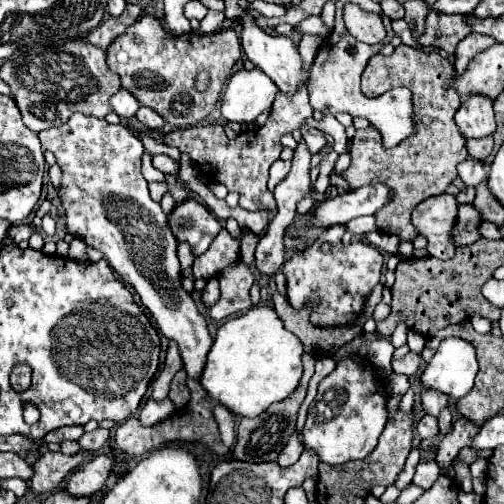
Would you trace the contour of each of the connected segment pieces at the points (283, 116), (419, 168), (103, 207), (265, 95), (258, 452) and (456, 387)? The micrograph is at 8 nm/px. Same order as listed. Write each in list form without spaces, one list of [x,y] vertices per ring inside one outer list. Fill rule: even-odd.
[[[299,88],[299,92],[295,92],[295,96],[279,94],[273,104],[267,124],[257,130],[241,132],[235,138],[227,138],[223,132],[223,126],[219,126],[219,124],[217,126],[191,126],[185,130],[173,130],[173,132],[165,134],[163,142],[189,154],[193,164],[201,168],[203,176],[225,184],[227,190],[239,192],[241,208],[245,208],[249,212],[267,210],[269,220],[273,220],[273,216],[277,214],[277,206],[275,206],[273,192],[269,192],[269,188],[267,188],[267,178],[269,178],[269,166],[279,158],[281,148],[283,148],[279,138],[287,132],[301,128],[301,124],[305,124],[305,120],[311,116],[313,116],[313,108],[309,104],[309,94],[305,88]]]
[[[405,44],[397,46],[391,56],[371,56],[361,76],[361,90],[367,98],[377,98],[391,88],[405,86],[411,90],[413,108],[417,110],[417,130],[391,150],[383,148],[381,134],[373,126],[357,130],[349,150],[351,164],[345,172],[341,172],[341,178],[349,182],[349,190],[381,182],[393,192],[391,202],[375,212],[375,220],[377,230],[397,234],[401,236],[401,240],[415,240],[419,232],[411,224],[413,208],[425,198],[443,194],[447,186],[457,178],[457,164],[467,158],[465,140],[463,136],[459,136],[453,120],[457,108],[461,106],[461,98],[455,88],[451,88],[451,78],[453,66],[439,52],[421,52]]]
[[[71,114],[71,118],[65,124],[39,132],[39,140],[43,150],[49,150],[55,154],[57,164],[63,170],[57,196],[65,210],[67,232],[83,240],[89,248],[103,252],[105,260],[115,270],[115,274],[123,278],[125,282],[129,282],[135,288],[135,292],[141,296],[141,302],[147,306],[147,310],[155,318],[161,334],[179,344],[187,374],[193,380],[199,380],[213,340],[207,330],[207,322],[199,314],[193,298],[185,290],[181,290],[181,286],[173,286],[171,290],[165,290],[165,274],[181,274],[179,258],[177,258],[177,240],[169,228],[167,216],[163,214],[159,202],[151,200],[147,190],[147,180],[141,174],[141,154],[145,152],[143,144],[125,126],[109,124],[107,120],[95,120],[83,114]]]
[[[243,68],[231,76],[223,94],[221,112],[229,122],[253,122],[261,112],[271,108],[275,90],[275,82],[263,70]]]
[[[305,354],[303,356],[303,364],[305,364],[305,372],[301,376],[299,388],[295,388],[295,392],[283,400],[283,402],[275,402],[271,408],[267,408],[263,414],[259,414],[257,418],[241,418],[239,420],[239,428],[237,428],[237,442],[233,446],[233,458],[235,460],[245,460],[245,462],[273,462],[277,460],[279,452],[287,446],[291,434],[295,432],[295,420],[297,420],[297,410],[305,398],[307,392],[307,384],[313,376],[313,366],[315,366],[315,356],[313,354]]]
[[[455,336],[443,338],[421,376],[421,388],[431,388],[459,400],[473,388],[475,374],[477,358],[473,344]]]

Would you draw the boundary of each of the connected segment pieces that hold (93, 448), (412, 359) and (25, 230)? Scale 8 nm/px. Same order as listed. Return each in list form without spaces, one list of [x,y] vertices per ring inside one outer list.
[[[97,428],[93,432],[83,434],[79,438],[79,446],[81,446],[81,450],[87,450],[87,452],[99,452],[101,446],[107,442],[107,438],[109,438],[109,430]]]
[[[409,352],[409,354],[405,354],[401,360],[393,360],[391,366],[393,366],[393,372],[397,372],[397,374],[405,374],[405,376],[411,376],[411,374],[417,372],[419,362],[421,362],[421,354]]]
[[[17,224],[17,226],[11,226],[9,236],[13,238],[15,244],[19,244],[21,240],[29,240],[33,232],[35,232],[35,228],[31,224]]]

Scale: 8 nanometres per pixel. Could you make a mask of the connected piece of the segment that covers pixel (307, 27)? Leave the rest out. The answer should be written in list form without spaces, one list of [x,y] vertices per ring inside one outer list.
[[[309,16],[305,18],[299,26],[297,26],[299,32],[303,34],[317,34],[317,36],[327,36],[331,32],[331,28],[327,28],[321,20],[321,16]]]

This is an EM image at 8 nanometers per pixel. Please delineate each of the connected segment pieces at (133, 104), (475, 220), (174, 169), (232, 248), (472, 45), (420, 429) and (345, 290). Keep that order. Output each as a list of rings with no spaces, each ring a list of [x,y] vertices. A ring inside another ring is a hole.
[[[121,88],[117,94],[111,96],[111,106],[113,106],[115,114],[121,116],[121,118],[133,118],[135,112],[139,110],[137,98],[125,88]]]
[[[461,204],[459,206],[459,220],[455,226],[455,242],[459,246],[477,242],[481,238],[481,234],[479,234],[481,224],[483,224],[483,218],[477,212],[477,208],[473,204]]]
[[[165,154],[153,156],[153,166],[155,166],[157,170],[161,170],[165,176],[171,174],[171,176],[177,178],[177,174],[179,174],[179,162],[173,160],[173,158],[169,158],[169,156],[165,156]]]
[[[223,228],[217,234],[217,238],[211,242],[209,250],[195,258],[193,274],[195,274],[195,278],[203,278],[203,276],[211,278],[211,276],[217,276],[219,270],[223,270],[225,266],[229,266],[237,260],[239,260],[239,244]]]
[[[471,32],[469,36],[465,36],[459,44],[457,44],[457,52],[455,52],[455,72],[465,72],[471,56],[483,52],[485,48],[493,46],[495,38],[493,36],[485,36],[485,34],[477,34]]]
[[[423,416],[417,424],[417,434],[421,438],[435,438],[439,434],[439,426],[437,426],[437,418],[435,416]]]
[[[335,226],[323,230],[321,238],[313,242],[311,248],[295,254],[287,260],[281,272],[287,278],[287,298],[295,310],[301,310],[309,304],[309,298],[317,294],[317,302],[311,306],[311,324],[315,326],[345,326],[355,322],[363,310],[363,302],[367,300],[369,292],[379,284],[383,256],[381,252],[365,244],[359,236],[351,236],[351,240],[343,242],[345,226]],[[321,244],[331,244],[331,252],[323,254]]]

